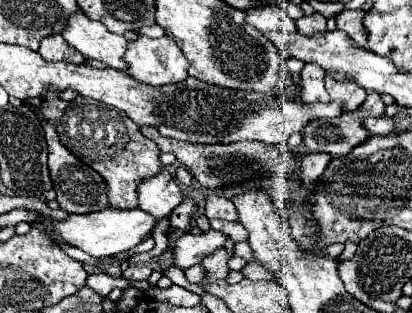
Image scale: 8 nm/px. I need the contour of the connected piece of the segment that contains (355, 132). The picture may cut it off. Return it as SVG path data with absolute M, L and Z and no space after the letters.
M371 92L355 112L341 114L337 120L313 120L303 128L303 144L311 152L325 152L333 158L347 156L357 144L369 140L369 130L361 120L377 116L377 108L385 108L379 94Z

